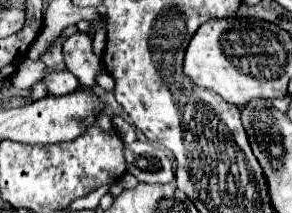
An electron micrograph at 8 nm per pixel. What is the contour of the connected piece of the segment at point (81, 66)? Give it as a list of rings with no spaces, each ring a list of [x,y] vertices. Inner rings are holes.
[[[76,31],[64,41],[62,51],[68,71],[76,75],[82,85],[92,87],[96,73],[100,69],[100,57],[92,53],[92,37],[88,33]]]

